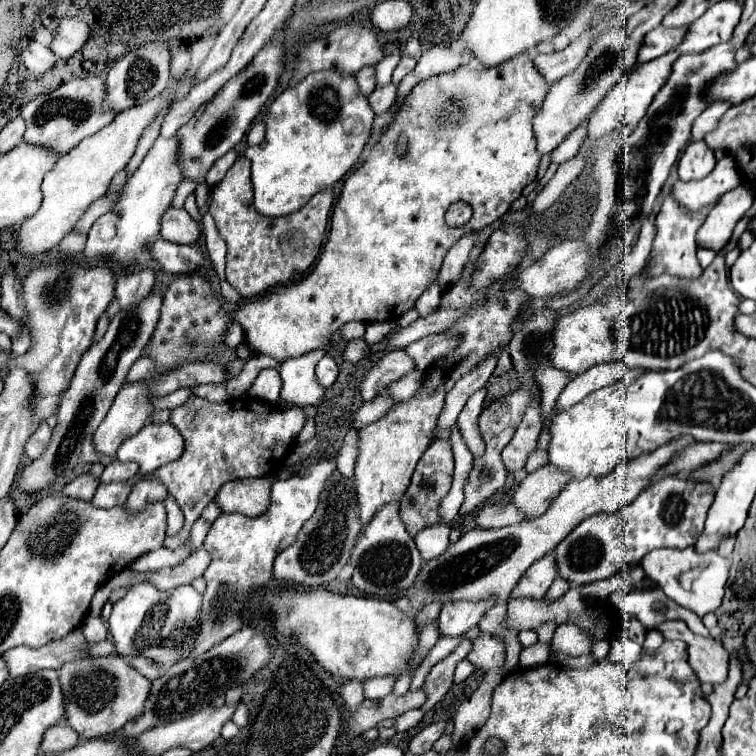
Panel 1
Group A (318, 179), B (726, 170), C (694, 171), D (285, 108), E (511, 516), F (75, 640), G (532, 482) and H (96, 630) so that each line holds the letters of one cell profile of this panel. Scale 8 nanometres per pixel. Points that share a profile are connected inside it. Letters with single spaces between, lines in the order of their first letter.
A D
B
C
E
F
G
H

